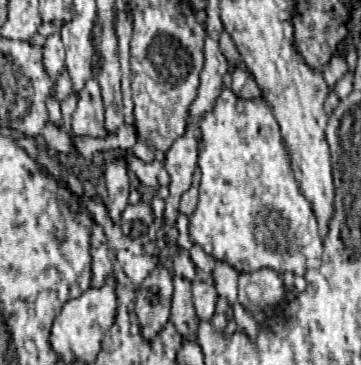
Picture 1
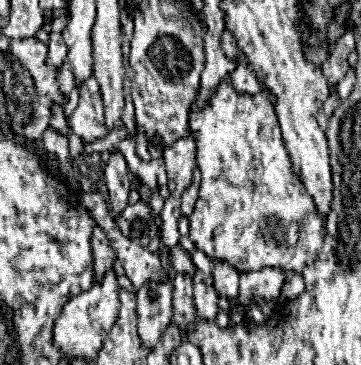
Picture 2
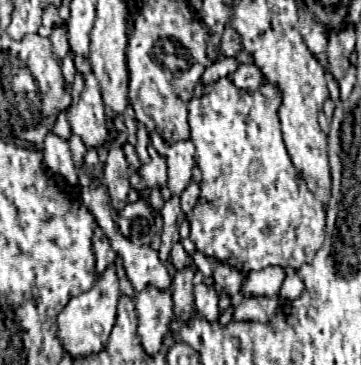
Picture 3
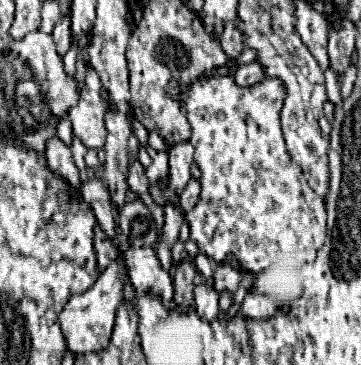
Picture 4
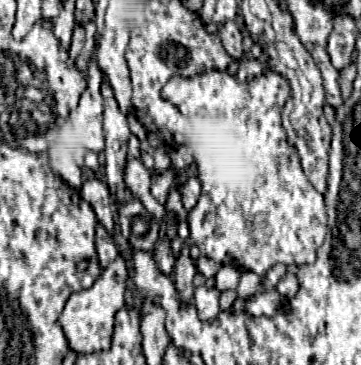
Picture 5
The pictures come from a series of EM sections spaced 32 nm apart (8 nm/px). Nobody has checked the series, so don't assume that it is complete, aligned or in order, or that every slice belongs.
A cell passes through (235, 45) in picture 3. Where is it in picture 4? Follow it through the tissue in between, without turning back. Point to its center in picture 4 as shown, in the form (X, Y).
(232, 41)

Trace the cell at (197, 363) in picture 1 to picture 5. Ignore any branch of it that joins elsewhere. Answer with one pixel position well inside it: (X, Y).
(174, 360)

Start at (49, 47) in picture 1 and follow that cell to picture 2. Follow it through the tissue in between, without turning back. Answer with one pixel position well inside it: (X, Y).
(57, 48)

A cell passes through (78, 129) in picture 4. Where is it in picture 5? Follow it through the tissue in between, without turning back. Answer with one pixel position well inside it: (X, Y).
(87, 119)

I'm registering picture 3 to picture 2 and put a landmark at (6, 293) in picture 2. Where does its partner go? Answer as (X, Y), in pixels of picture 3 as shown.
(6, 293)

